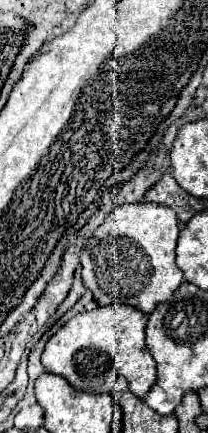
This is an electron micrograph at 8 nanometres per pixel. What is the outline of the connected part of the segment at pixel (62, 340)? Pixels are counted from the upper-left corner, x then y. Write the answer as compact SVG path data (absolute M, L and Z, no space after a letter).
M107 305L79 313L47 341L41 363L45 371L65 377L71 387L85 393L109 393L117 375L123 375L129 379L131 393L145 397L157 379L155 361L145 347L145 325L147 315L127 305Z

